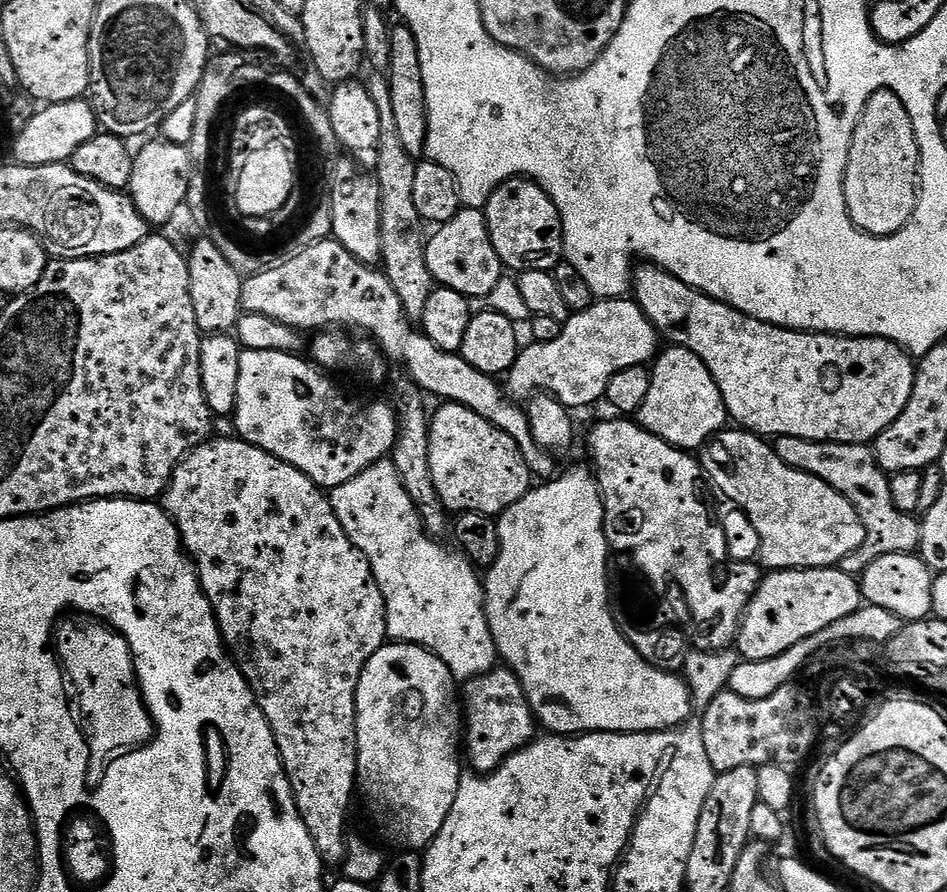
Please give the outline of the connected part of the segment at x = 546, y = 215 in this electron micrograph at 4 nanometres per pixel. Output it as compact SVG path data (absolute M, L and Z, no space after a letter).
M517 178L499 184L482 211L488 220L494 250L505 269L513 268L516 274L526 270L551 272L564 260L564 227L560 215L535 180Z

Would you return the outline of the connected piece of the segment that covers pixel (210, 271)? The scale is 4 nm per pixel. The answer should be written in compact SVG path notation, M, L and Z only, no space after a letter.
M212 239L194 241L192 249L187 249L186 259L190 270L190 299L194 301L194 318L198 318L201 333L231 333L242 315L240 303L244 280L230 263L226 262L225 255L218 250Z

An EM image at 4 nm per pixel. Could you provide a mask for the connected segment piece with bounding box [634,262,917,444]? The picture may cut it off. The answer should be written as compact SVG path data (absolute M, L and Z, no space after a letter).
M647 262L639 265L641 268L634 272L634 299L641 310L650 318L650 322L656 327L657 333L664 336L677 348L690 350L710 370L714 382L724 399L724 405L729 417L737 420L739 427L746 432L753 432L761 438L775 438L789 436L790 438L806 438L818 442L834 442L835 444L868 444L875 441L876 437L886 430L886 426L893 424L906 410L906 402L910 402L910 394L914 390L914 378L916 377L917 365L913 357L909 356L903 348L897 346L881 336L831 336L829 332L795 332L793 328L775 328L773 324L762 322L753 316L742 314L736 308L724 304L721 300L714 300L706 293L692 288L686 282L682 282L677 276L670 276L665 268L659 268L656 264Z

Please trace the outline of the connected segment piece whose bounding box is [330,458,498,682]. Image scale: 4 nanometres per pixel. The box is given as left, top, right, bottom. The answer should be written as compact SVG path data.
M391 459L375 460L350 482L331 489L330 499L342 530L370 562L382 590L388 640L417 644L433 652L457 682L473 680L497 667L498 653L484 609L481 573L463 555L447 552L440 545L443 543L424 531L418 510L410 502Z

